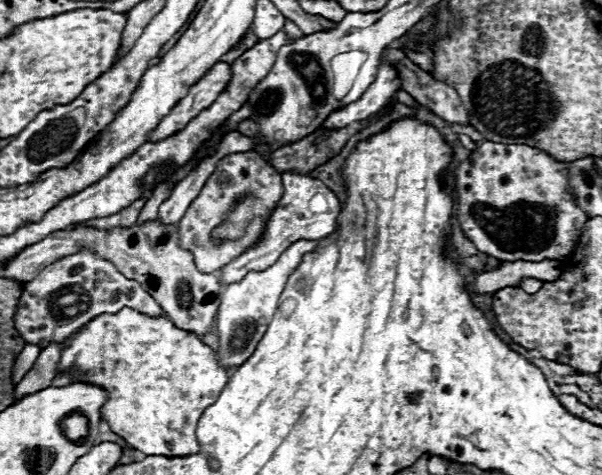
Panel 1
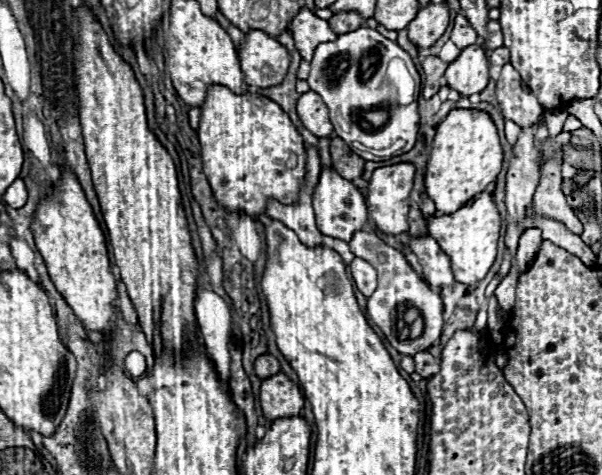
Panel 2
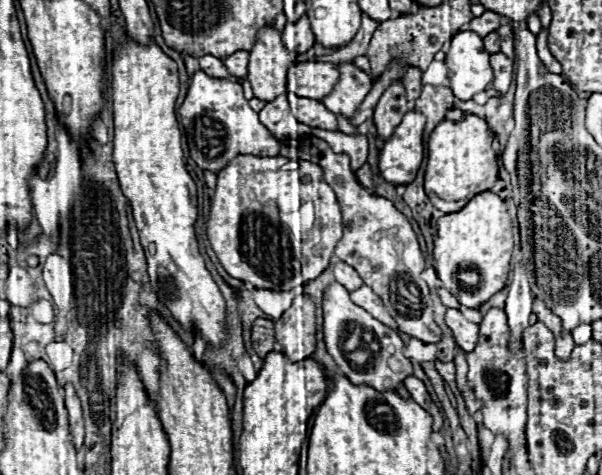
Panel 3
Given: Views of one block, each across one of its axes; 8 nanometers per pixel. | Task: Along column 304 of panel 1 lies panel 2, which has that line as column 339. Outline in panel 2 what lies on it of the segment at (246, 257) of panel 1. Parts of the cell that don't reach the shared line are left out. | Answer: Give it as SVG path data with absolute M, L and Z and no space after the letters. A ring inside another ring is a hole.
M332 168L322 170L320 180L316 184L316 190L314 190L314 202L312 204L314 204L314 212L316 212L318 230L324 236L334 236L338 240L350 242L354 232L360 232L366 226L368 212L366 212L364 196L360 194L360 190L350 180L338 176L336 170L332 170Z

